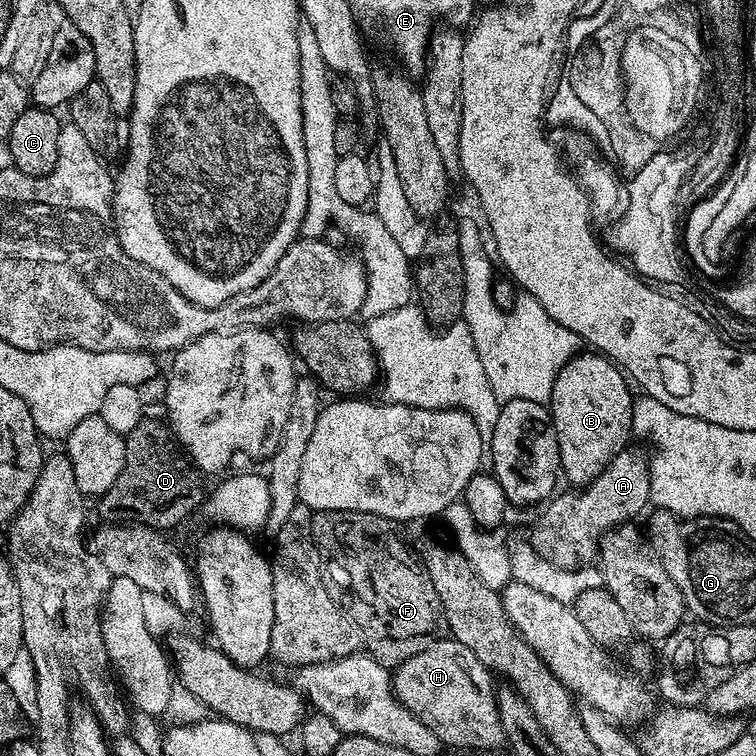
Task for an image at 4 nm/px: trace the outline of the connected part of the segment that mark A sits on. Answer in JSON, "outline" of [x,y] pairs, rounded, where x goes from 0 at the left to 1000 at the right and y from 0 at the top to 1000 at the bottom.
{"outline":[[[824,595],[813,603],[808,611],[802,616],[802,622],[796,622],[796,627],[791,627],[791,632],[786,632],[778,640],[763,644],[761,648],[751,648],[757,651],[742,649],[739,653],[731,655],[729,660],[718,668],[720,679],[709,688],[709,694],[705,696],[704,704],[701,702],[701,713],[706,728],[712,728],[712,733],[717,738],[722,738],[722,743],[733,743],[733,749],[743,749],[745,751],[770,751],[782,747],[784,742],[790,739],[791,731],[794,729],[794,713],[798,712],[799,705],[806,702],[811,696],[819,696],[821,693],[828,693],[840,689],[841,681],[851,675],[852,671],[858,671],[860,667],[860,627],[857,626],[857,608],[854,603],[851,603],[847,598],[836,598],[837,595]]]}

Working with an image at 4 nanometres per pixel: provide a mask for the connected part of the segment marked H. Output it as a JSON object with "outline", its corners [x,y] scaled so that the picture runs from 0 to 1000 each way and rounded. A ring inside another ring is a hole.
{"outline":[[[583,844],[575,847],[569,854],[563,854],[563,860],[558,860],[553,865],[548,865],[548,870],[537,870],[529,878],[522,880],[519,889],[519,914],[524,918],[524,925],[528,926],[532,934],[537,934],[537,939],[542,939],[554,950],[554,952],[574,966],[574,971],[581,976],[583,985],[593,987],[599,984],[603,989],[656,989],[667,984],[667,967],[664,966],[664,955],[659,950],[659,934],[656,933],[656,910],[653,909],[652,890],[647,889],[646,884],[632,876],[632,870],[627,870],[627,860],[620,860],[618,854],[611,854],[611,849],[597,844]]]}

